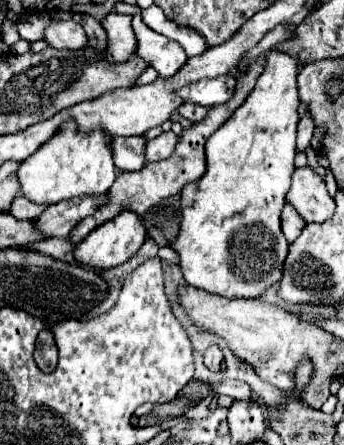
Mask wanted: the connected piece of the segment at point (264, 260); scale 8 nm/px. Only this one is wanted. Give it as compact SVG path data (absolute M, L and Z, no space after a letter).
M279 26L259 42L239 64L241 76L249 62L255 60L259 54L267 58L265 70L259 76L253 92L243 102L241 108L233 112L233 116L219 126L219 130L207 140L205 154L207 154L207 172L191 182L185 184L181 190L181 226L175 240L169 242L169 246L179 254L179 268L183 272L183 278L189 286L201 288L209 294L225 296L225 298L261 298L263 292L277 284L283 274L283 262L287 258L289 242L285 240L281 232L281 210L285 204L285 194L291 186L291 174L295 170L295 136L297 136L297 106L299 106L299 94L297 94L297 74L299 64L297 58L283 54L275 50L277 44L293 38L293 26L285 28Z

